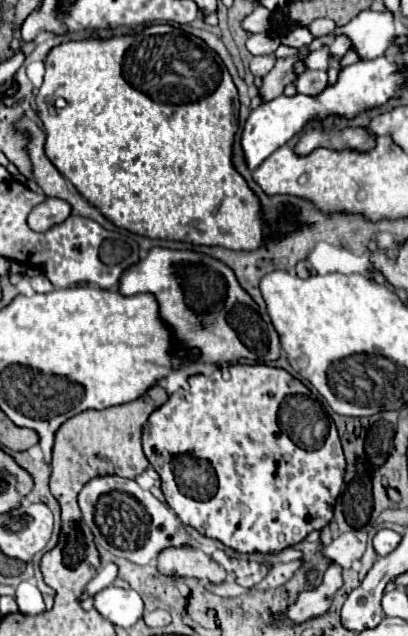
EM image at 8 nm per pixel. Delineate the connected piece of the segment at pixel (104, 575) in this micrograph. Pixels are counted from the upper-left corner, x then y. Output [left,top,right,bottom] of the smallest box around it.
[81,562,117,600]

